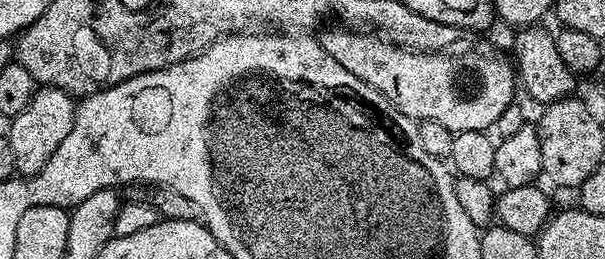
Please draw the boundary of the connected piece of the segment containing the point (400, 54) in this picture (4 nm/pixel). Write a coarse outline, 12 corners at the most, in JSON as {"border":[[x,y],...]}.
{"border":[[365,30],[321,47],[404,116],[454,134],[514,103],[497,56],[412,52]]}

